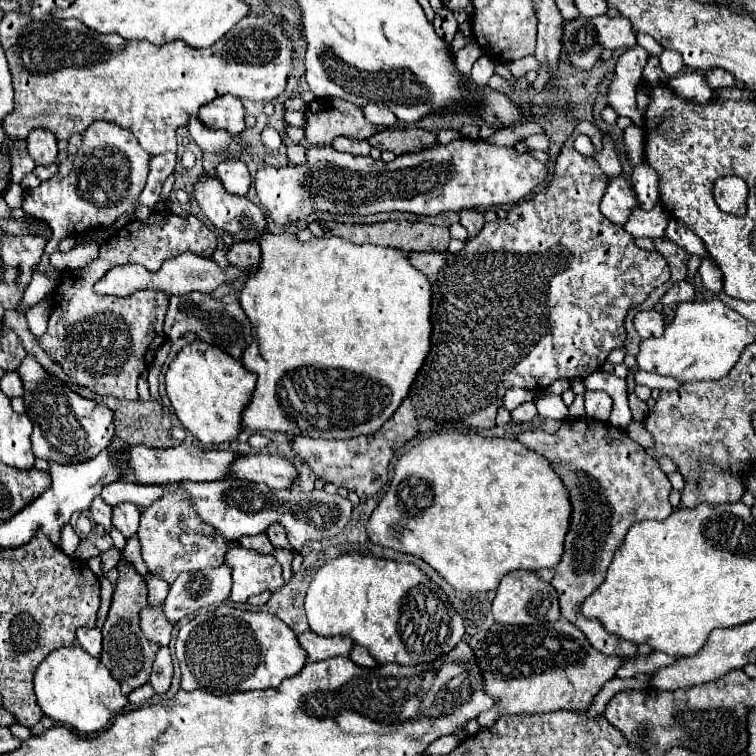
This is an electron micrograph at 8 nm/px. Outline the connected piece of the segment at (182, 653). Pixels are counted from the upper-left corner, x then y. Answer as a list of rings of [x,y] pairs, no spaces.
[[[231,606],[201,610],[179,628],[177,660],[181,666],[183,690],[205,690],[215,696],[245,690],[277,688],[281,680],[295,676],[307,662],[297,634],[267,612],[247,612]]]

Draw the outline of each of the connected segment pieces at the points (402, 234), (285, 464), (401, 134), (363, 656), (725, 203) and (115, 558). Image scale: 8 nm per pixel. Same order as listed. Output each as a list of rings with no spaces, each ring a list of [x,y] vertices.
[[[401,220],[401,222],[377,222],[377,224],[333,224],[333,236],[341,236],[347,238],[355,244],[381,244],[381,246],[389,246],[389,248],[399,248],[399,250],[407,250],[407,252],[445,252],[447,244],[449,244],[449,230],[445,226],[431,226],[425,222],[409,222],[409,220]]]
[[[255,454],[255,456],[241,456],[231,466],[231,478],[241,478],[249,482],[261,482],[267,484],[271,490],[279,488],[291,488],[299,472],[295,464],[277,454]]]
[[[387,128],[383,132],[373,134],[369,138],[369,142],[371,142],[371,146],[375,146],[379,150],[391,150],[393,154],[401,156],[401,154],[419,152],[419,150],[435,146],[437,144],[437,134],[421,130],[421,128],[409,128],[409,130]]]
[[[355,646],[353,648],[353,656],[349,656],[353,662],[357,662],[359,666],[365,666],[365,668],[373,668],[377,666],[377,660],[363,648],[363,646]]]
[[[723,176],[713,186],[713,196],[717,206],[727,214],[745,214],[747,184],[737,176]]]
[[[109,548],[109,552],[101,552],[99,558],[101,558],[103,572],[107,572],[107,570],[111,570],[111,568],[115,568],[115,566],[119,564],[119,560],[121,560],[121,552],[119,552],[117,548]]]

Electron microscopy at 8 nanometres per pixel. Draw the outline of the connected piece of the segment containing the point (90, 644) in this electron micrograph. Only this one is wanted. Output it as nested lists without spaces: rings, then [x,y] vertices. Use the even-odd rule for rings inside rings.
[[[79,628],[77,630],[77,644],[85,648],[89,654],[99,658],[101,654],[101,630],[99,628]]]

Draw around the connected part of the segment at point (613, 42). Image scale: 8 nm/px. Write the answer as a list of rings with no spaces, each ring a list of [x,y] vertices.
[[[601,14],[601,16],[593,16],[593,18],[575,18],[573,22],[567,22],[565,28],[563,28],[563,50],[567,54],[567,58],[571,60],[571,64],[575,68],[581,68],[581,70],[589,70],[593,68],[593,64],[599,60],[601,56],[601,50],[605,48],[629,48],[629,46],[635,46],[635,34],[631,30],[631,22],[625,18],[625,16],[607,16],[607,14]]]

